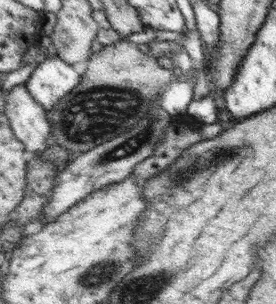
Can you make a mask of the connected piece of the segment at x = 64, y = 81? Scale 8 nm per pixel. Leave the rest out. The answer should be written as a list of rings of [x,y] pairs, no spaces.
[[[56,55],[39,63],[24,84],[48,113],[80,80],[80,70]]]

